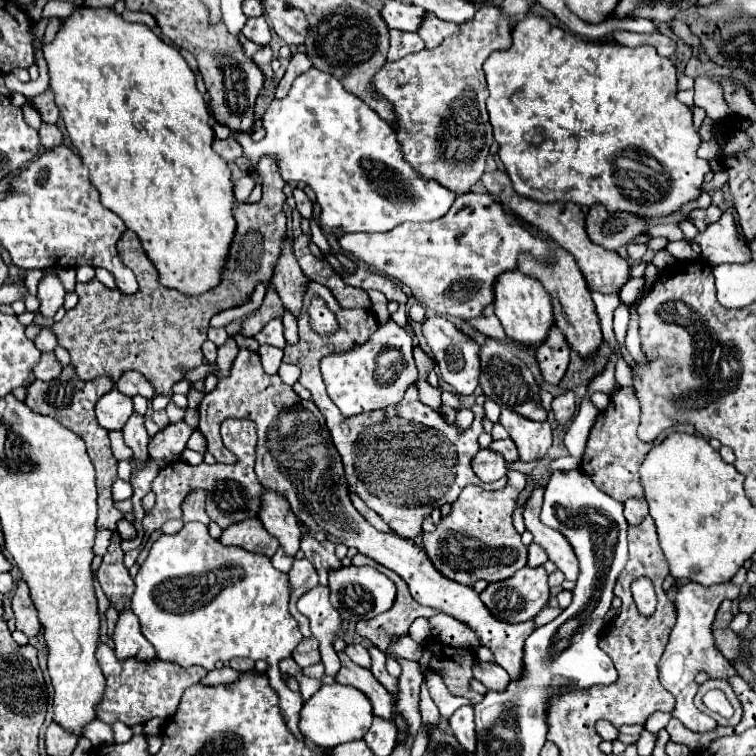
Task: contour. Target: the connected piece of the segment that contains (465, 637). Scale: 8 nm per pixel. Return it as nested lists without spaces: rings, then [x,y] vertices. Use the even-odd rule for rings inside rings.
[[[440,613],[440,615],[432,617],[430,627],[432,627],[432,637],[440,637],[442,643],[448,643],[454,647],[464,647],[470,651],[476,651],[480,647],[480,639],[476,639],[478,635],[472,629],[468,629],[466,623],[460,623],[452,615]]]

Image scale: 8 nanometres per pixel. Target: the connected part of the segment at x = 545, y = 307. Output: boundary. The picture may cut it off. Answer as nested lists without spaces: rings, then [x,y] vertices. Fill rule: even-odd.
[[[518,269],[504,271],[500,279],[496,279],[492,305],[494,305],[494,313],[500,319],[506,335],[528,347],[538,347],[546,339],[548,329],[554,325],[552,303],[548,299],[548,293],[544,291],[538,279],[530,275],[522,275]]]

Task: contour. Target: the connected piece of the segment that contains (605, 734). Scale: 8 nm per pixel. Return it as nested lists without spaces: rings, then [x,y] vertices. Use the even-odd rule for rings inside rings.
[[[600,721],[598,723],[598,733],[600,733],[600,737],[604,739],[604,741],[616,741],[618,739],[618,729],[616,727],[612,727],[608,721]]]

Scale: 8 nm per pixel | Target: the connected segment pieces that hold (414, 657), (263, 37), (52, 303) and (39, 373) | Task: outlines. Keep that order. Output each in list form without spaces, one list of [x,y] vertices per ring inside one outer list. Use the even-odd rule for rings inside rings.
[[[408,635],[398,637],[396,643],[392,643],[386,651],[388,657],[396,657],[396,659],[408,659],[408,661],[420,661],[422,657],[422,645],[418,645],[416,641],[412,641]]]
[[[264,17],[248,19],[244,29],[242,29],[242,33],[252,43],[258,43],[258,45],[268,45],[270,43],[270,27],[268,27]]]
[[[48,273],[40,285],[38,285],[38,301],[40,301],[40,313],[44,317],[54,317],[56,311],[64,303],[64,285],[60,283],[56,273]]]
[[[42,353],[38,365],[34,367],[32,373],[34,373],[34,377],[40,379],[40,381],[52,381],[52,379],[56,379],[56,377],[60,375],[60,371],[62,371],[62,365],[60,365],[60,361],[54,357],[54,353]]]

